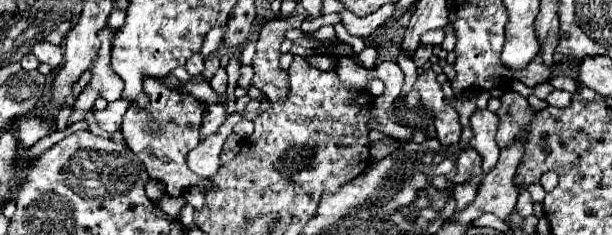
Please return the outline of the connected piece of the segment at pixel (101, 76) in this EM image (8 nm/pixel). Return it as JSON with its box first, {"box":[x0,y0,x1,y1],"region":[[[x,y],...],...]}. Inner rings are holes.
{"box":[69,27,123,123],"region":[[[105,27],[99,31],[99,41],[101,41],[101,49],[97,53],[97,61],[93,65],[93,79],[91,83],[81,91],[81,95],[77,97],[77,103],[73,105],[73,113],[69,117],[69,123],[81,121],[83,113],[87,109],[93,109],[93,103],[97,97],[105,97],[107,101],[115,101],[121,97],[123,91],[123,83],[121,79],[111,71],[109,67],[109,59],[111,59],[111,41],[113,35],[117,33],[117,29]]]}

